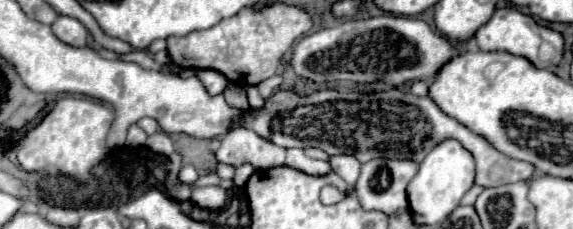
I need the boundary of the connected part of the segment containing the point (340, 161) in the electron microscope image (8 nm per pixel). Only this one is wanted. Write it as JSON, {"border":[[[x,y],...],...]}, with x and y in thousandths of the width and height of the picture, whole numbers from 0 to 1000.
{"border":[[[581,677],[581,686],[574,686],[574,721],[578,721],[578,738],[581,738],[592,773],[599,773],[599,782],[609,799],[606,843],[613,843],[613,817],[616,817],[613,790],[616,790],[616,782],[623,790],[630,712],[627,712],[620,686],[609,686],[609,677]]]}

